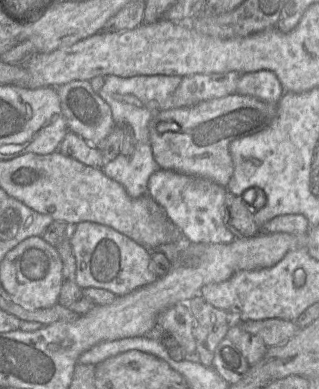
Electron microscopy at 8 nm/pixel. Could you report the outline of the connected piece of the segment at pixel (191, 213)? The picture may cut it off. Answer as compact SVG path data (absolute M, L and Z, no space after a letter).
M159 168L148 180L148 195L164 210L188 242L222 244L236 239L224 224L227 189L208 179Z

